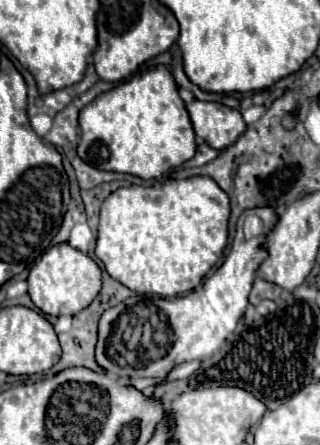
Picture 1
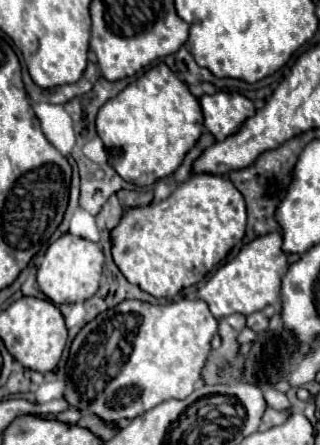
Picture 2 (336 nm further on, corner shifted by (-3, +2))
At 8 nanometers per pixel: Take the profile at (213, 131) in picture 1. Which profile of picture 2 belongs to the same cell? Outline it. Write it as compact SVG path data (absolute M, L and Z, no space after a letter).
M219 91L213 95L203 95L199 103L205 115L205 127L217 141L237 133L241 123L255 113L255 105L239 93Z

